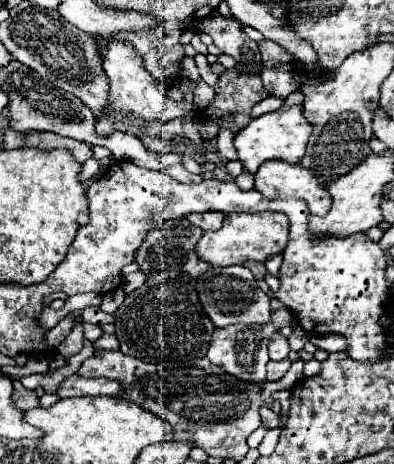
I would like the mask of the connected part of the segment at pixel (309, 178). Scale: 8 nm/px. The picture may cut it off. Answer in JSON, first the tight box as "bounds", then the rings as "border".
{"bounds":[255,161,331,215],"border":[[[267,161],[255,173],[255,189],[265,197],[295,195],[307,201],[311,215],[325,215],[331,205],[327,185],[323,185],[311,169],[303,165],[291,165],[287,161]]]}

